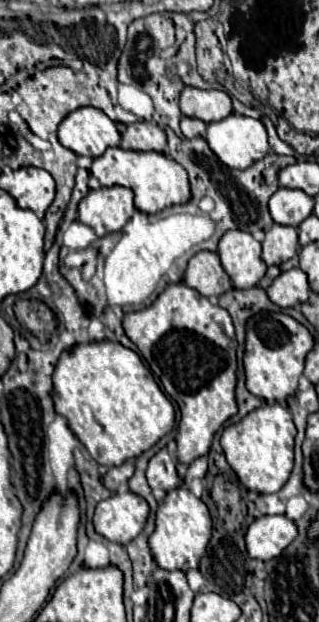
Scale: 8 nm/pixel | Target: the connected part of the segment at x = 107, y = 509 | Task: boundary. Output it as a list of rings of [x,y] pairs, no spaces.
[[[132,491],[128,493],[122,493],[122,495],[112,495],[104,501],[100,501],[96,505],[96,511],[94,511],[94,517],[92,517],[92,525],[94,525],[94,531],[100,533],[102,537],[106,537],[108,541],[114,541],[114,543],[120,543],[120,545],[126,545],[130,543],[140,531],[142,527],[146,525],[146,519],[148,519],[148,503],[144,499],[140,499],[140,495],[132,495]]]

